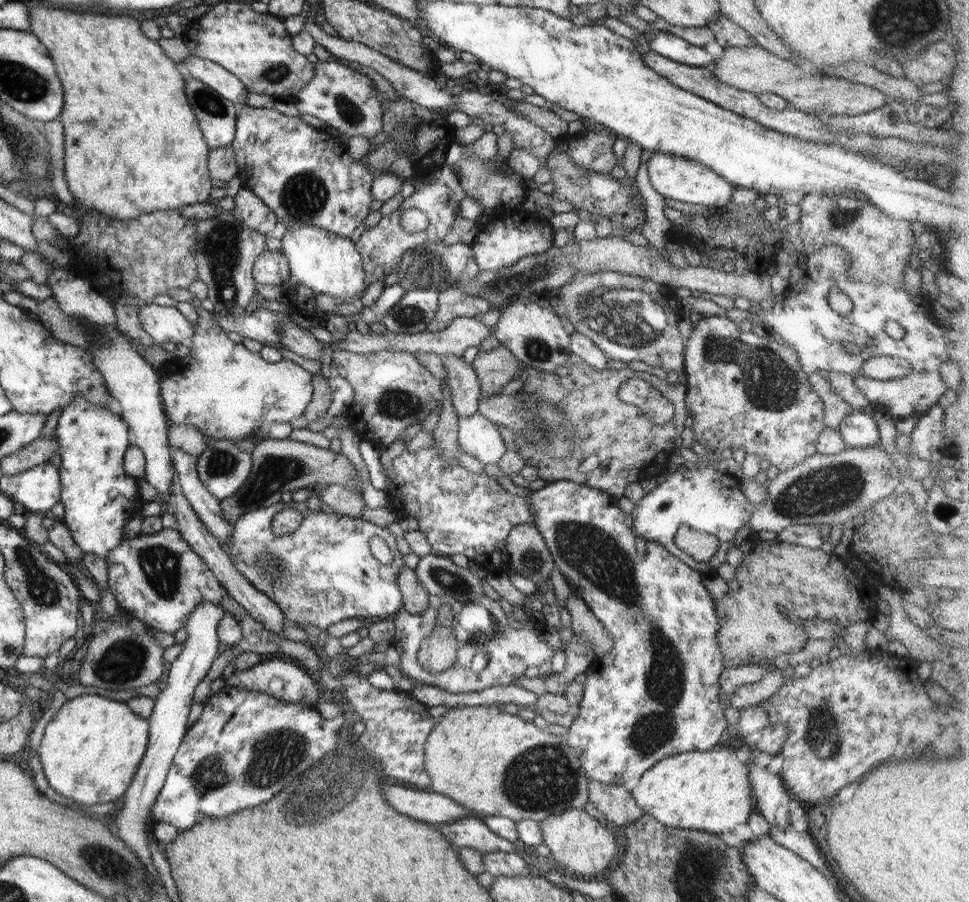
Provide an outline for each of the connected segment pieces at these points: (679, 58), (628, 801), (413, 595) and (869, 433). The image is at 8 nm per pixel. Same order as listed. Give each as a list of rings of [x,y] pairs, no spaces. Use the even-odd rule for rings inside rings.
[[[657,31],[650,35],[649,50],[688,66],[710,68],[716,62],[712,55],[704,51],[704,47],[694,46],[666,31]]]
[[[589,779],[588,794],[589,801],[614,827],[630,824],[645,815],[624,785],[604,784]]]
[[[404,567],[397,576],[397,583],[403,594],[402,610],[410,614],[422,614],[429,605],[430,593],[419,581],[416,571]]]
[[[860,410],[844,418],[838,432],[847,446],[852,448],[870,448],[881,442],[874,417]]]

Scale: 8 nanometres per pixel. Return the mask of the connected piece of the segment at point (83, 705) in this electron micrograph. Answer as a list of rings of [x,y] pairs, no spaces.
[[[98,694],[68,700],[48,722],[38,750],[50,786],[84,805],[112,802],[127,792],[148,744],[148,720],[135,714],[125,702]]]

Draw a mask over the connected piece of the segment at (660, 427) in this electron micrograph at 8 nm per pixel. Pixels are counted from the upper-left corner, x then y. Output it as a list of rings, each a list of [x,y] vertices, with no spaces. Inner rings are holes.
[[[573,353],[568,359],[565,366],[570,373],[567,376],[559,376],[555,372],[547,373],[522,364],[516,377],[523,381],[522,392],[550,401],[563,410],[563,425],[569,430],[569,437],[573,440],[571,454],[563,460],[552,458],[543,448],[535,445],[535,440],[528,444],[529,440],[519,432],[514,432],[516,448],[527,465],[538,469],[539,478],[547,484],[569,481],[620,498],[624,496],[625,489],[630,484],[651,479],[670,466],[671,453],[682,445],[680,434],[684,428],[684,420],[690,415],[685,401],[685,384],[676,382],[671,385],[656,375],[646,371],[634,371],[628,367],[621,370],[596,370]],[[632,377],[647,380],[671,400],[675,415],[670,422],[654,424],[640,408],[620,400],[618,389],[625,380]]]

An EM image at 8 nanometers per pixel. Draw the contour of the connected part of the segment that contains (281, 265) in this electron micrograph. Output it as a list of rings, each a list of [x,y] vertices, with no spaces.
[[[264,251],[252,268],[252,277],[256,284],[279,286],[288,280],[289,265],[281,252]]]

